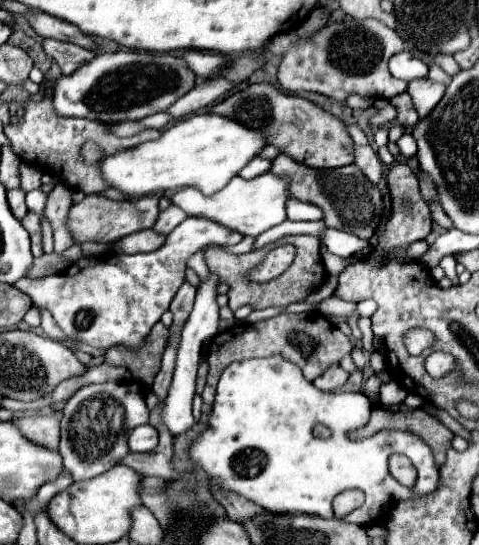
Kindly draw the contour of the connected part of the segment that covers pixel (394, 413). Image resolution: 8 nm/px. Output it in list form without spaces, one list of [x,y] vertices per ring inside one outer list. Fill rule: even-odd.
[[[399,405],[393,409],[374,407],[369,420],[371,421],[365,429],[351,431],[350,437],[363,439],[382,429],[409,431],[431,447],[437,467],[441,467],[441,463],[445,463],[445,451],[451,447],[453,433],[443,423],[437,423],[437,419],[433,415],[429,415],[427,411],[409,409],[407,405]],[[443,445],[445,445],[445,449],[443,449]]]

